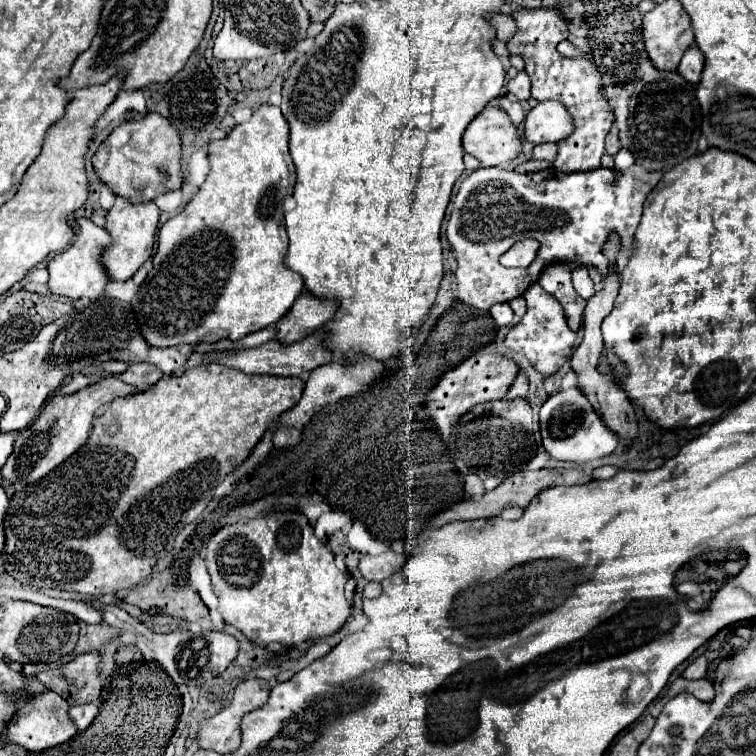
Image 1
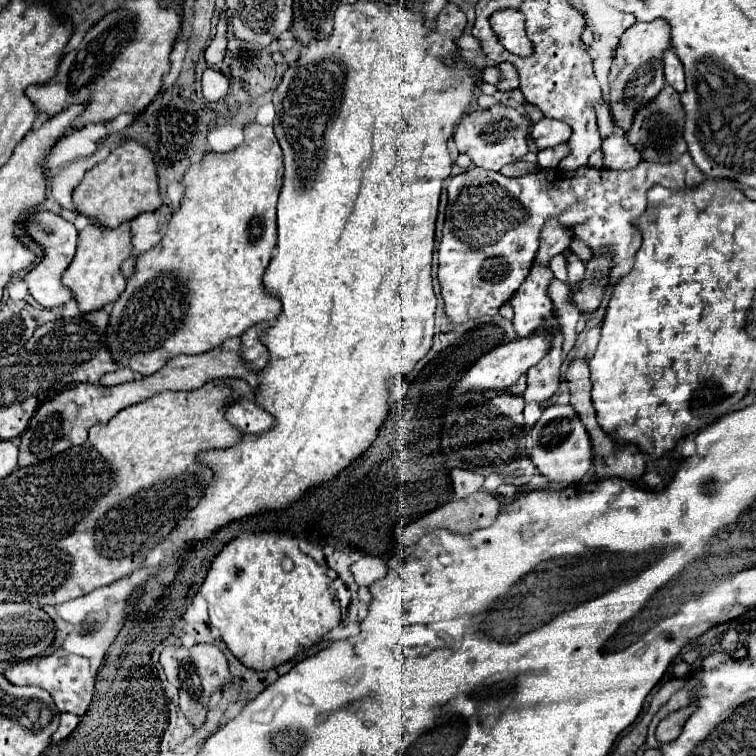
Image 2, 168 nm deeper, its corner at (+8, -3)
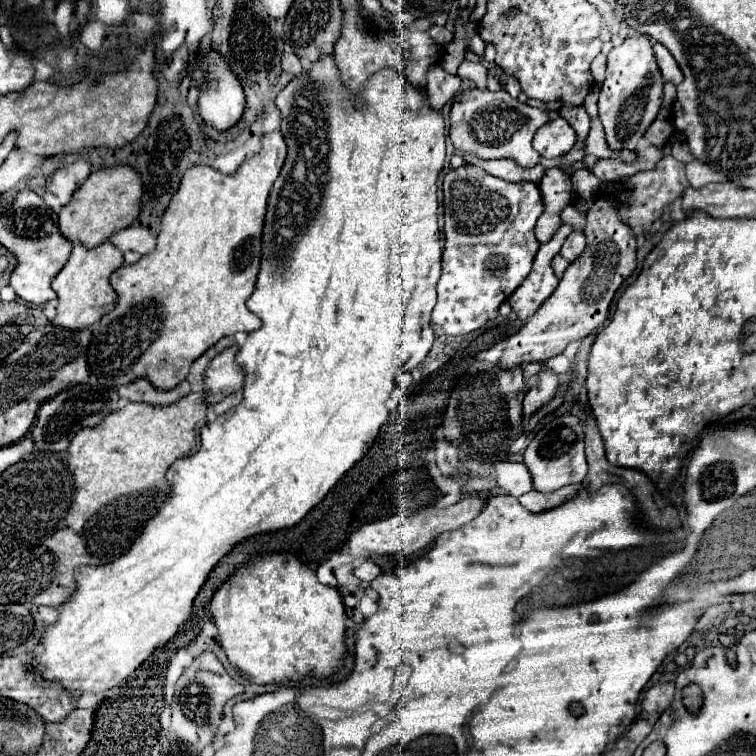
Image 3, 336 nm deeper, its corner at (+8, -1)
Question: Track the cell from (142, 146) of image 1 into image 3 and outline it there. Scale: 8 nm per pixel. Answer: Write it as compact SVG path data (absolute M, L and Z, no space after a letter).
M112 166L92 172L86 182L74 192L72 200L60 212L60 232L72 242L82 242L84 246L98 246L106 242L114 232L128 228L140 216L142 182L140 174L132 166Z

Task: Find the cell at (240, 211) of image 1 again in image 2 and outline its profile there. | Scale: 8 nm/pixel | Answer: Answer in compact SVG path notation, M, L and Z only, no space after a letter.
M248 124L244 128L244 142L228 152L228 154L206 154L202 158L202 162L192 164L186 174L184 174L184 196L180 202L180 208L174 212L174 216L170 218L166 232L160 240L160 244L156 244L152 250L140 254L136 258L136 266L134 266L134 276L126 280L126 290L120 294L118 302L112 308L112 316L108 322L108 350L112 354L112 358L122 364L132 368L134 372L148 376L156 370L160 370L172 356L178 354L204 354L216 346L222 344L222 340L232 338L232 336L242 336L244 330L248 330L250 326L256 326L260 322L272 322L278 314L280 314L280 302L272 300L272 296L264 296L264 288L262 288L262 274L264 268L268 266L270 258L272 258L272 250L276 246L276 200L282 188L282 150L280 144L274 136L274 128L272 126L260 126L260 124Z

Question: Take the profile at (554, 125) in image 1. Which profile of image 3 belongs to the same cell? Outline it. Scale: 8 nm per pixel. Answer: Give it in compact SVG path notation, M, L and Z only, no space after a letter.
M564 118L546 122L534 136L534 148L544 158L562 156L570 152L574 144L576 144L576 132Z

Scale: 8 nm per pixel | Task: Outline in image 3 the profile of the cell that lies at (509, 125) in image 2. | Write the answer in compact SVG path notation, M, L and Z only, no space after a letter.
M468 88L454 100L450 112L450 140L456 150L478 156L482 160L510 158L524 168L532 168L538 164L540 154L532 150L532 136L540 126L548 122L544 110L532 108L528 104L520 104L506 90L490 92Z

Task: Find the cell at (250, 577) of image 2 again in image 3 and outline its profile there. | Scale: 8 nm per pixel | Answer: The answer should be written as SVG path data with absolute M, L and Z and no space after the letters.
M282 552L262 554L260 558L252 558L252 562L248 562L248 566L240 566L240 570L236 570L236 574L232 574L232 578L228 578L228 582L224 582L224 586L218 586L218 590L214 592L214 596L210 600L210 612L218 626L220 642L222 642L222 648L224 648L230 664L234 668L238 668L242 672L242 676L246 676L250 682L274 684L274 682L286 682L286 680L300 680L304 676L330 676L340 666L340 660L344 654L344 632L346 632L346 612L344 612L342 596L336 588L320 584L316 578L316 572L312 568L308 568L306 564L302 564L298 558L290 558L288 554L282 554Z

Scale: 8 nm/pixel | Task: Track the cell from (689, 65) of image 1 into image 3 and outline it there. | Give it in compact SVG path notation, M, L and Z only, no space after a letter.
M654 44L654 54L656 54L656 60L658 60L658 66L662 70L664 80L678 86L682 82L682 72L680 72L674 56L662 44Z

